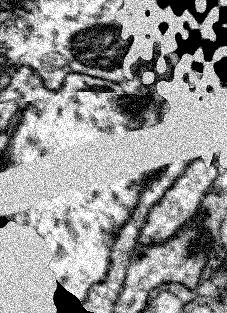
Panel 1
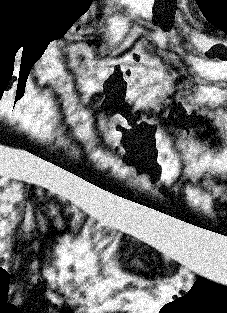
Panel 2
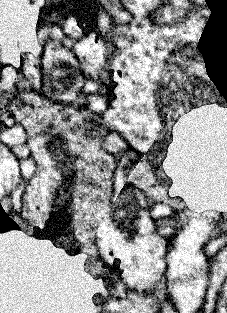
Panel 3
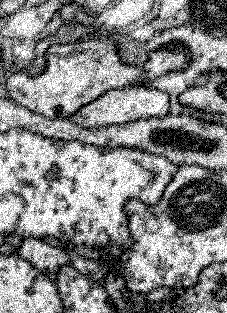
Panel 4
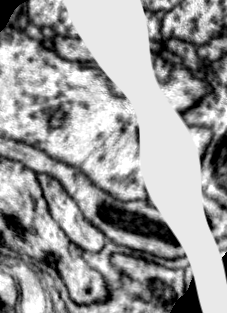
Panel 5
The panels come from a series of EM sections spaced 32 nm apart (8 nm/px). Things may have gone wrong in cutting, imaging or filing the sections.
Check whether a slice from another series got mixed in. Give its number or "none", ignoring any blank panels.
3

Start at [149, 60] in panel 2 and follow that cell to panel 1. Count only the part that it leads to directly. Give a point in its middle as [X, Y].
[171, 261]

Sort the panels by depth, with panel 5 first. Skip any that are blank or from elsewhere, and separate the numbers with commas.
5, 4, 2, 1

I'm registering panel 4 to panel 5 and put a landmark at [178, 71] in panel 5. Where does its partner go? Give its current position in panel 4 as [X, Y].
[101, 244]

